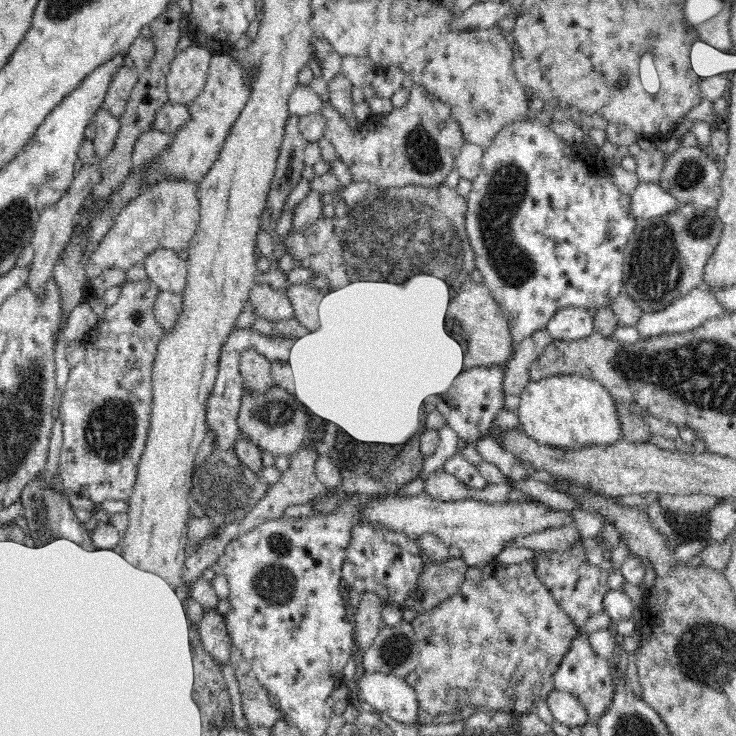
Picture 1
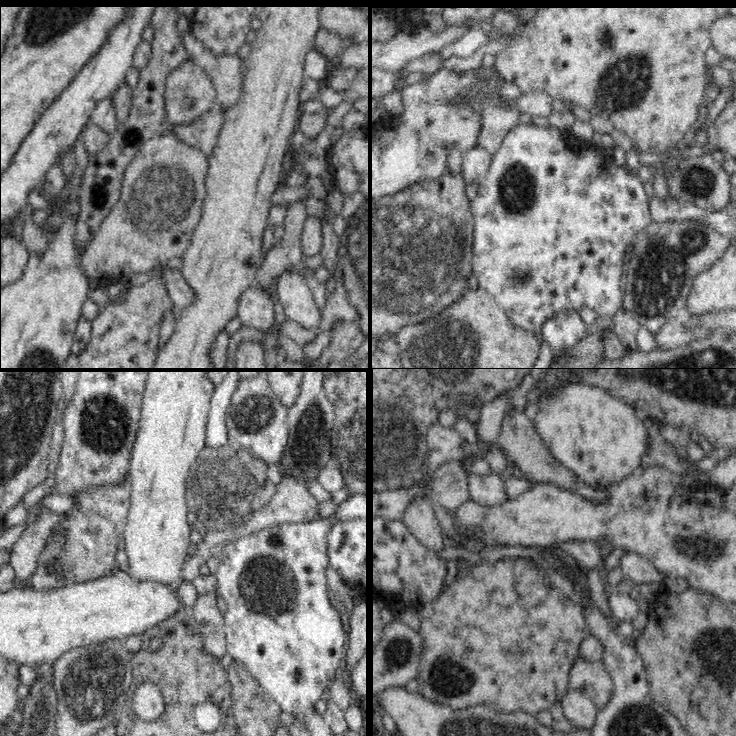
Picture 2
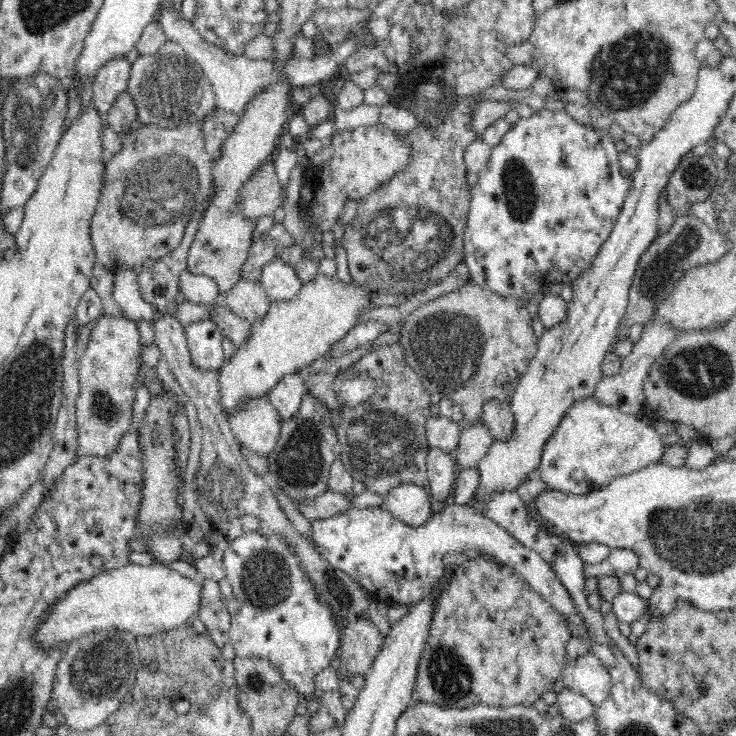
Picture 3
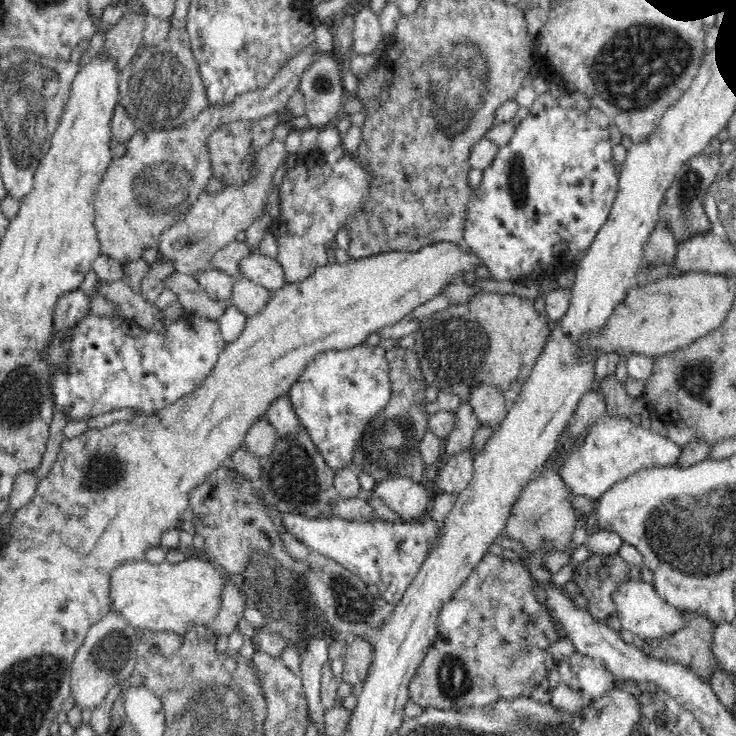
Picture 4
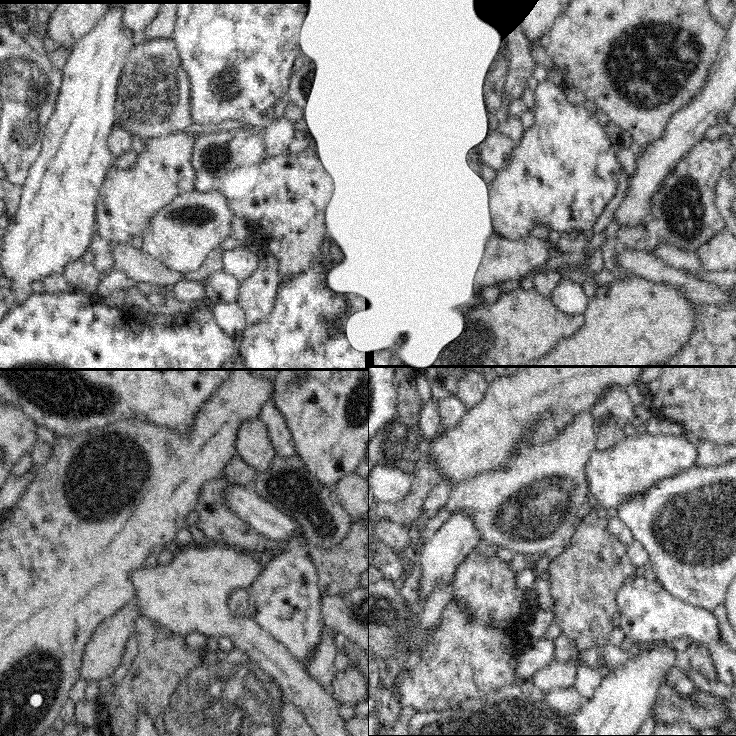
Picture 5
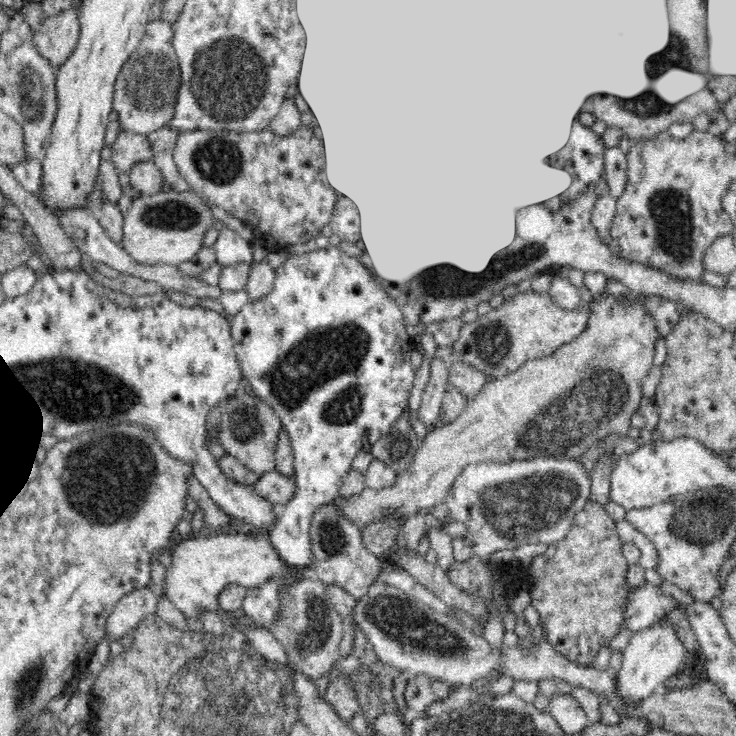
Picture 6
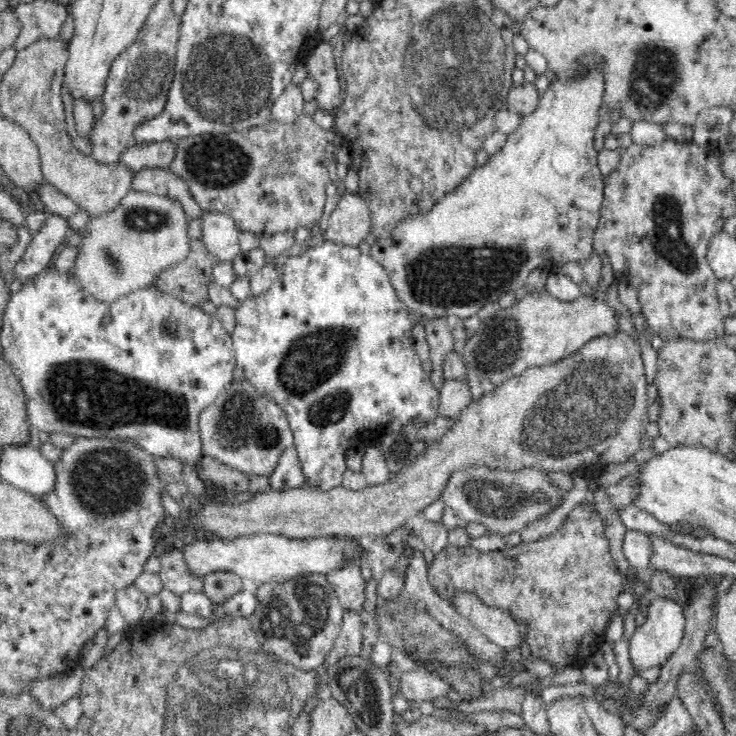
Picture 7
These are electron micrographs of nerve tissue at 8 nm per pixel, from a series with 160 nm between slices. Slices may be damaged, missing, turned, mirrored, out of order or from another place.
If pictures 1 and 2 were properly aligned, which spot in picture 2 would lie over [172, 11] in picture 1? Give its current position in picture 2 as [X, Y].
[173, 17]

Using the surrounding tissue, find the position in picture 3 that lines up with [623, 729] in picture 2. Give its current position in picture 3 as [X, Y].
[618, 728]

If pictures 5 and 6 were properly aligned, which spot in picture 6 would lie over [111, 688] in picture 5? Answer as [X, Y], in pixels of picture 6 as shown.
[112, 686]

